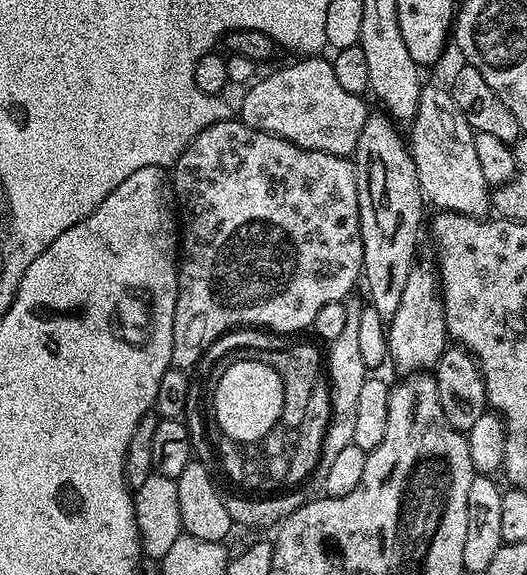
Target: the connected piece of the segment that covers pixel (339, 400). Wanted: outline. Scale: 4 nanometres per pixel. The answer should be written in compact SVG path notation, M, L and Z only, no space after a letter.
M355 298L348 299L347 317L345 318L345 327L341 330L336 340L330 341L328 352L325 352L325 375L329 381L330 398L331 398L331 420L327 424L327 429L323 435L323 445L321 446L321 457L318 461L318 471L325 473L337 458L337 454L341 454L341 450L345 450L345 446L352 444L353 430L355 428L355 419L357 419L357 401L361 395L361 386L365 386L369 370L365 366L365 362L361 362L361 349L357 339L357 322L361 322L361 314L359 313L360 301Z

